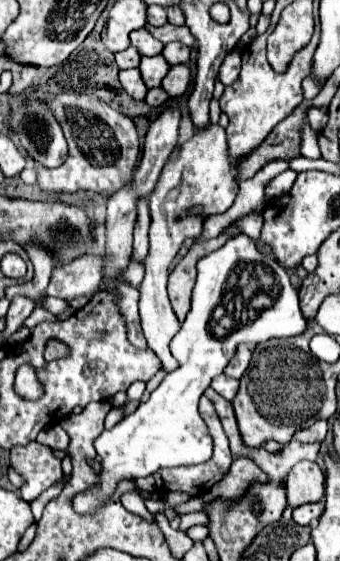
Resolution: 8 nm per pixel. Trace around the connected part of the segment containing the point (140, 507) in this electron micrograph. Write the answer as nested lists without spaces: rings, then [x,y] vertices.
[[[129,491],[121,497],[122,505],[130,512],[142,516],[148,522],[155,520],[154,515],[150,513],[144,506],[144,499],[136,493],[136,491]]]

